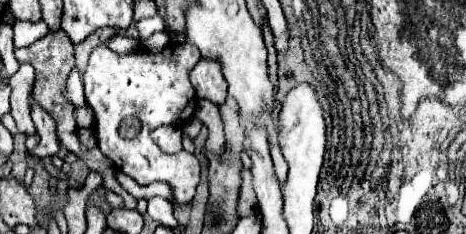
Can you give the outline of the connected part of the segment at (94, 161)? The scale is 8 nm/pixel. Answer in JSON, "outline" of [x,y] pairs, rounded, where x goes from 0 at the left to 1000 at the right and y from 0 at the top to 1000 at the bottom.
{"outline":[[[133,128],[107,137],[107,145],[99,145],[94,162],[77,171],[73,188],[56,197],[56,205],[34,205],[34,248],[39,248],[39,265],[64,265],[64,274],[73,282],[73,299],[77,299],[77,342],[73,342],[73,393],[69,393],[69,410],[73,410],[73,427],[77,427],[99,479],[107,479],[107,487],[120,504],[124,581],[129,581],[133,624],[142,624],[150,650],[159,650],[167,675],[176,675],[176,684],[185,692],[185,709],[193,709],[193,726],[215,735],[219,761],[223,761],[223,795],[236,803],[236,812],[245,812],[245,821],[266,855],[266,889],[270,889],[270,897],[288,897],[288,889],[292,889],[292,846],[279,838],[279,829],[249,778],[249,761],[245,761],[245,726],[249,726],[249,718],[236,701],[236,684],[223,684],[223,667],[219,667],[219,650],[215,650],[210,624],[206,624],[206,632],[180,632],[180,615],[167,598],[163,521],[159,521],[159,496],[155,496],[159,453],[155,453],[142,419],[133,419],[142,333],[146,333],[146,316],[150,316],[150,299],[155,299],[155,282],[159,282],[159,197],[155,197],[155,179],[146,171],[146,145],[133,137]]]}

